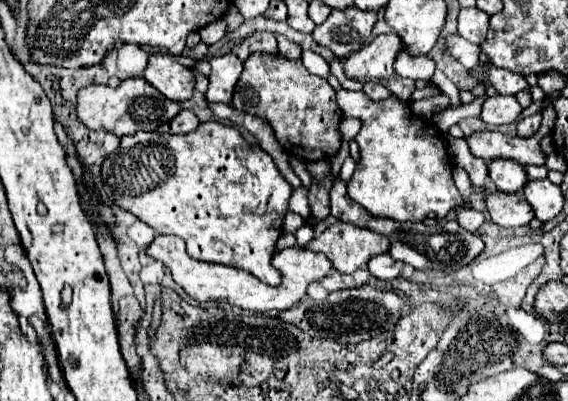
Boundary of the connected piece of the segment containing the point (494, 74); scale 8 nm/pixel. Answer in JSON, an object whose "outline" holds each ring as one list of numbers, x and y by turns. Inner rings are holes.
{"outline":[[476,66,472,70,472,74,478,78,478,82,492,82,494,88,498,90,498,94,516,94,520,90,526,90,530,88,528,82,524,80,524,76,520,74,514,74,510,70,502,70,502,68,496,68,496,66,490,66,490,68,482,68,482,66]]}

